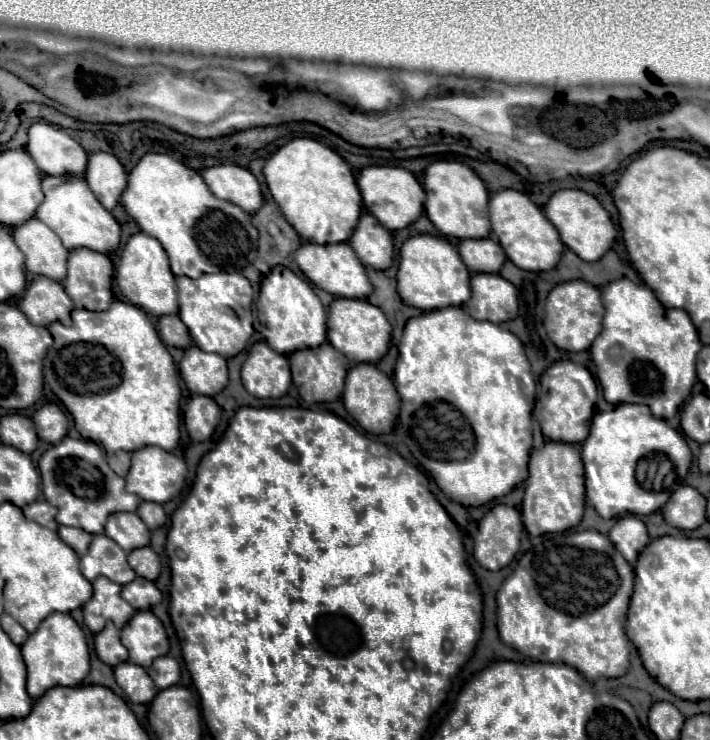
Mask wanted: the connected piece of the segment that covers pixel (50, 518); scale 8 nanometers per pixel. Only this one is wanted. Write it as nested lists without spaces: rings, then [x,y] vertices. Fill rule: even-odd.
[[[32,502],[32,504],[24,506],[22,510],[24,510],[24,516],[28,520],[32,520],[32,522],[36,522],[36,524],[52,530],[52,532],[56,532],[56,528],[58,528],[58,524],[54,520],[56,508],[52,508],[48,502]]]

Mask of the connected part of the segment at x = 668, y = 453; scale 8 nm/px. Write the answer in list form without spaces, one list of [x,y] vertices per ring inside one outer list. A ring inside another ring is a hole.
[[[618,404],[614,410],[600,412],[592,418],[586,442],[582,443],[581,458],[584,465],[586,505],[594,506],[602,518],[620,514],[652,514],[660,510],[672,490],[684,482],[690,468],[690,448],[680,432],[670,428],[666,420],[652,416],[646,404]]]

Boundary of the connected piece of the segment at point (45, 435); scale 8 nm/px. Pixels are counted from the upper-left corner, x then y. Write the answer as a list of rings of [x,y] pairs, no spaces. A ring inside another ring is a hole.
[[[46,404],[34,414],[36,432],[44,442],[58,444],[68,432],[68,418],[58,404]]]

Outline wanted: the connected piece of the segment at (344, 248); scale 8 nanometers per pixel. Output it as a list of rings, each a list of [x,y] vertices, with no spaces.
[[[306,242],[296,250],[296,264],[306,274],[306,278],[318,288],[330,292],[332,296],[348,296],[348,298],[366,298],[372,292],[372,284],[366,276],[362,262],[356,252],[346,244],[314,244]]]

